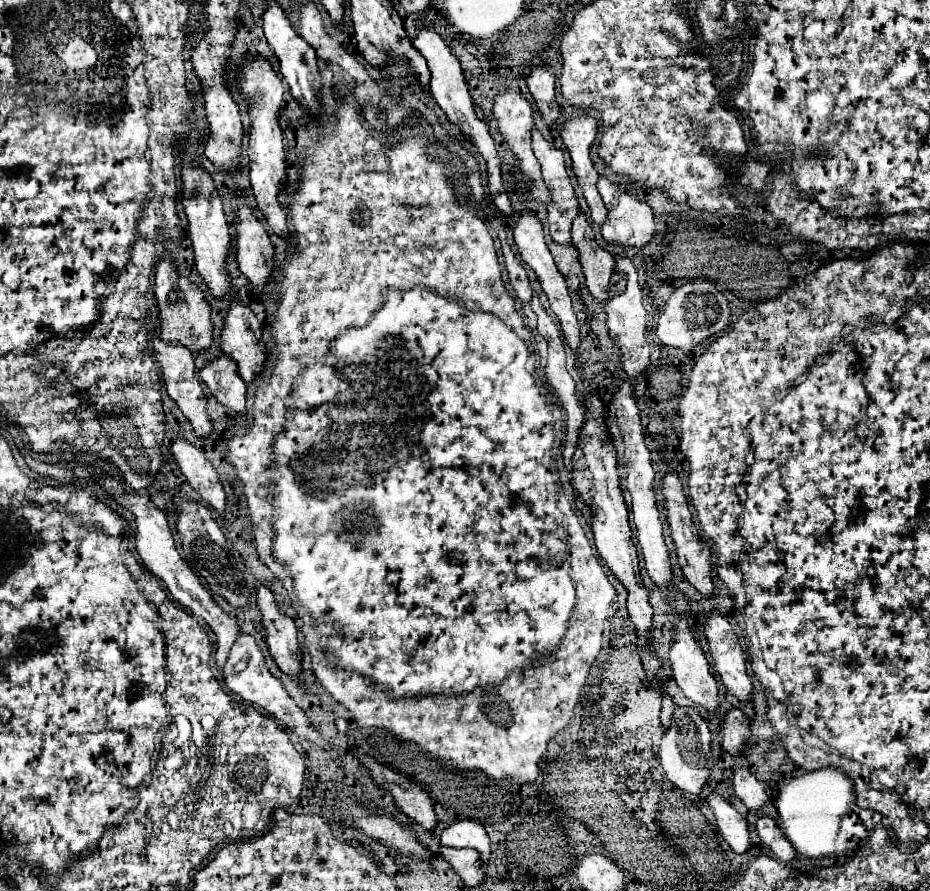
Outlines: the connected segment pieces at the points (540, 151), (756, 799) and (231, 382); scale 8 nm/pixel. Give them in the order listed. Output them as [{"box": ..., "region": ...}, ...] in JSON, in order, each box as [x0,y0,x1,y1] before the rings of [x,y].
[{"box":[532,126,578,244],"region":[[[534,126],[534,132],[532,132],[532,148],[534,148],[534,154],[542,166],[542,178],[544,178],[544,184],[550,192],[550,202],[548,202],[548,222],[550,222],[550,236],[554,242],[560,242],[560,244],[570,244],[570,226],[572,226],[572,220],[574,216],[578,214],[578,200],[576,200],[576,194],[574,194],[574,188],[570,184],[570,178],[566,174],[566,166],[564,166],[564,152],[560,148],[556,148],[552,142],[548,142],[540,130]]]},{"box":[732,766,768,810],"region":[[[734,766],[732,768],[732,788],[734,788],[734,794],[752,810],[758,810],[764,806],[764,802],[768,800],[766,792],[764,792],[764,786],[750,774],[750,770],[746,766]]]},{"box":[198,354,246,414],"region":[[[220,354],[198,370],[198,378],[208,386],[212,396],[226,408],[246,414],[246,384],[240,380],[236,362]]]}]

